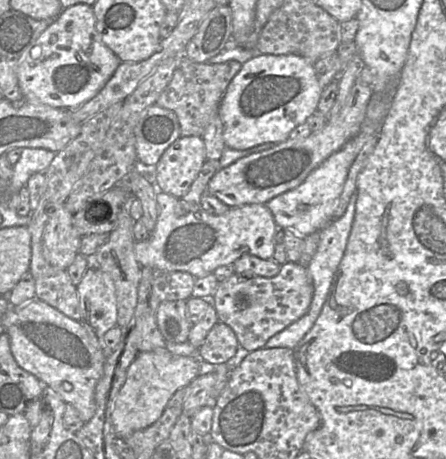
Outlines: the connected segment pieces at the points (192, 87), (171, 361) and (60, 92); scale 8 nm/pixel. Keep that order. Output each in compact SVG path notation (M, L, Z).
M179 56L173 78L158 98L156 105L173 111L179 121L181 136L202 136L211 119L219 113L221 100L230 82L243 64L228 61L220 64L197 63Z
M166 346L140 353L127 369L125 383L112 412L111 420L117 438L124 440L155 423L176 391L185 388L200 375L199 367L200 358L175 355Z
M77 4L62 9L55 21L40 35L17 67L20 90L25 101L54 108L74 109L94 98L112 77L121 60L102 41L96 30L92 5Z

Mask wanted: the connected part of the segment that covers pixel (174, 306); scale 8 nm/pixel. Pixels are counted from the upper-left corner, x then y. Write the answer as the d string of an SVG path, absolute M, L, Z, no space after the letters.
M164 301L156 311L158 328L167 343L187 341L193 324L187 317L186 301Z

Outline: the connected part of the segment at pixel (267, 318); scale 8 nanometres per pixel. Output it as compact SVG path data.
M286 262L281 265L278 274L272 277L232 275L219 283L211 304L217 312L219 322L231 327L240 347L250 353L264 348L272 336L305 315L313 293L313 282L307 266Z

